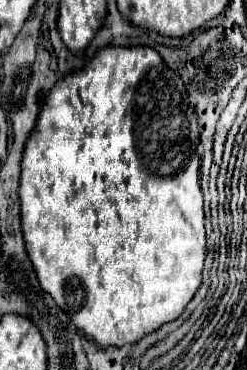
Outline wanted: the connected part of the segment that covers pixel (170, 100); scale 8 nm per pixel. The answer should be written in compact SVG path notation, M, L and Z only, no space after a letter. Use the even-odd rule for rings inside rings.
M108 45L96 51L92 61L76 71L68 73L64 81L56 83L56 89L44 99L44 109L36 121L32 137L24 147L22 173L20 173L20 205L22 205L22 233L26 241L28 257L38 275L40 287L48 291L56 305L68 313L70 321L100 347L122 347L140 341L146 333L156 331L160 325L174 321L182 315L188 301L200 287L206 237L204 237L204 201L198 183L200 169L200 131L196 113L188 101L180 75L170 69L152 47L116 47Z

